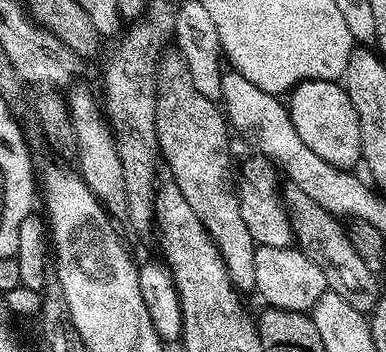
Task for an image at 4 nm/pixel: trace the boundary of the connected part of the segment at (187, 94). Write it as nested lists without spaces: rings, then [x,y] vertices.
[[[172,54],[164,59],[157,69],[157,110],[155,111],[155,137],[159,143],[158,155],[167,163],[170,179],[185,194],[185,202],[193,206],[197,218],[205,226],[211,240],[215,243],[227,274],[236,289],[254,289],[255,279],[253,278],[253,258],[255,257],[256,243],[249,234],[249,226],[245,226],[245,218],[241,218],[239,209],[239,197],[233,187],[233,176],[231,180],[231,136],[226,115],[221,111],[216,101],[205,98],[197,86],[193,86],[193,74],[189,74],[187,64],[183,57]]]

